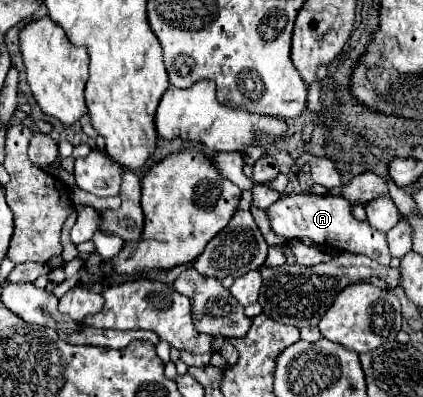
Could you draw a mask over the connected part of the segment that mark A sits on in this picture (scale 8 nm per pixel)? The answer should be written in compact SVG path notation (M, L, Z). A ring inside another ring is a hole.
M290 194L282 196L278 202L266 208L270 218L270 226L278 236L286 240L312 240L322 246L332 246L334 250L364 254L376 260L382 266L390 264L390 250L386 242L386 234L372 230L368 222L360 222L352 216L352 206L344 202L340 196L318 196L318 194Z

